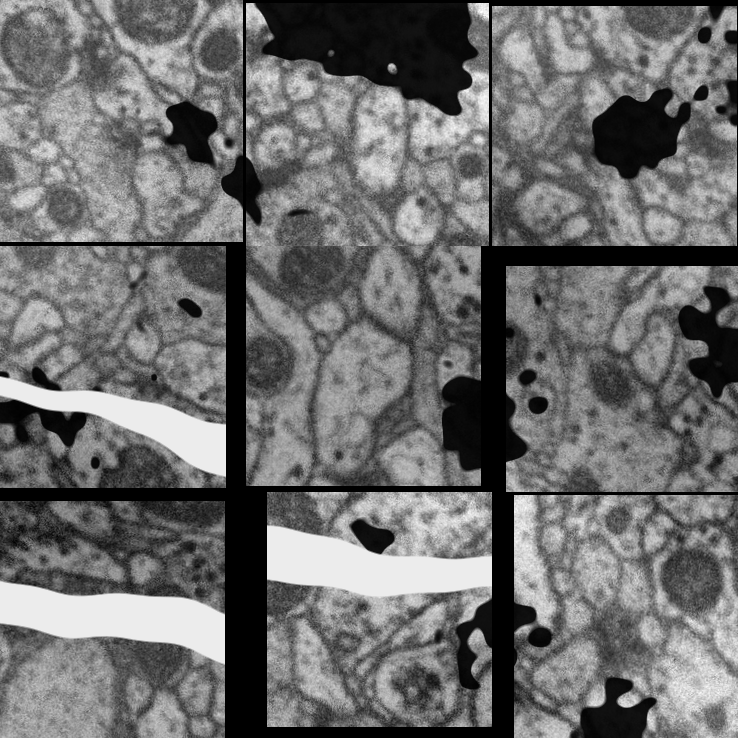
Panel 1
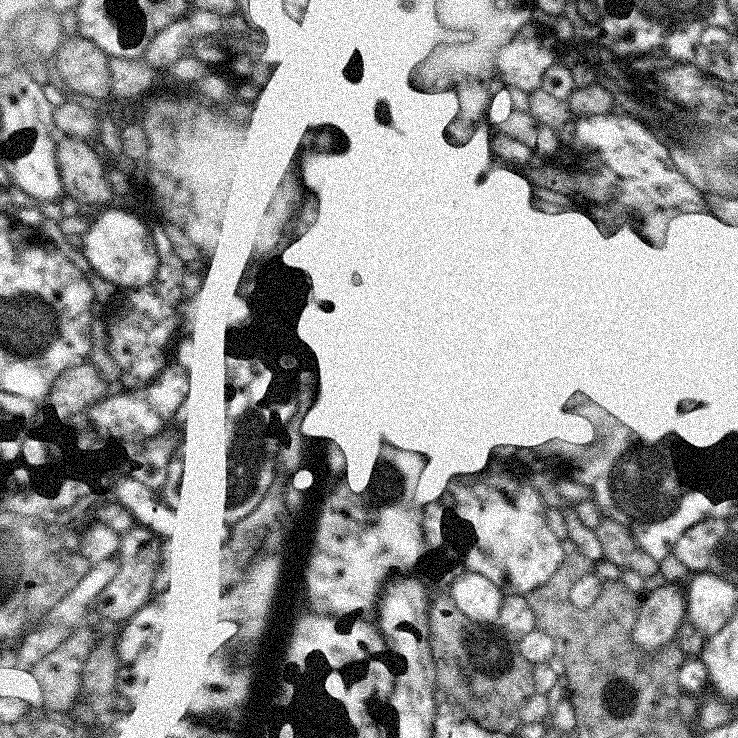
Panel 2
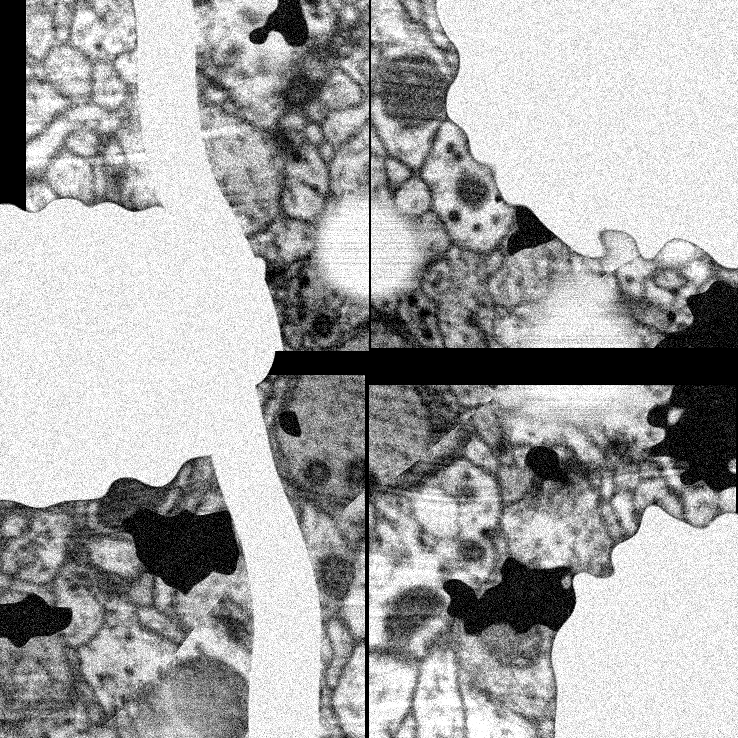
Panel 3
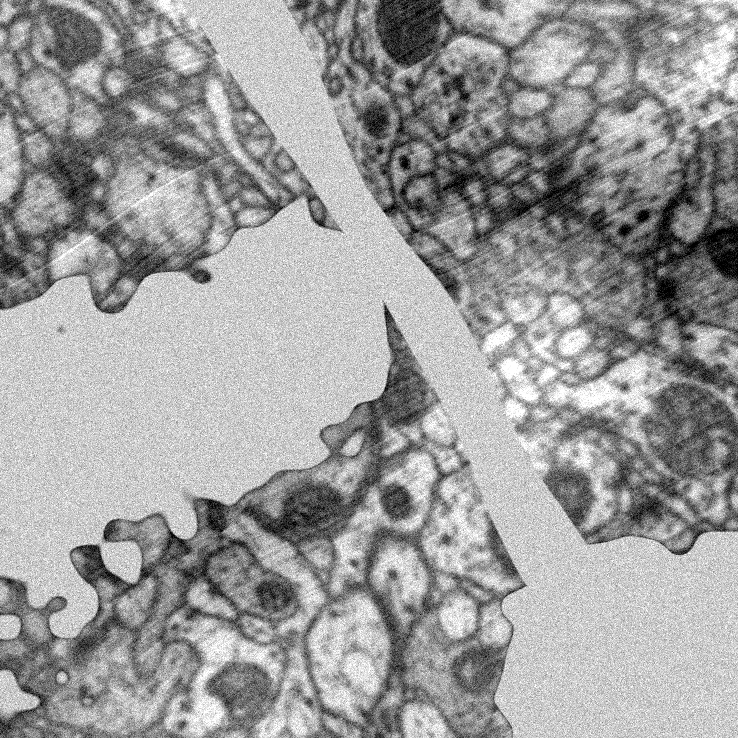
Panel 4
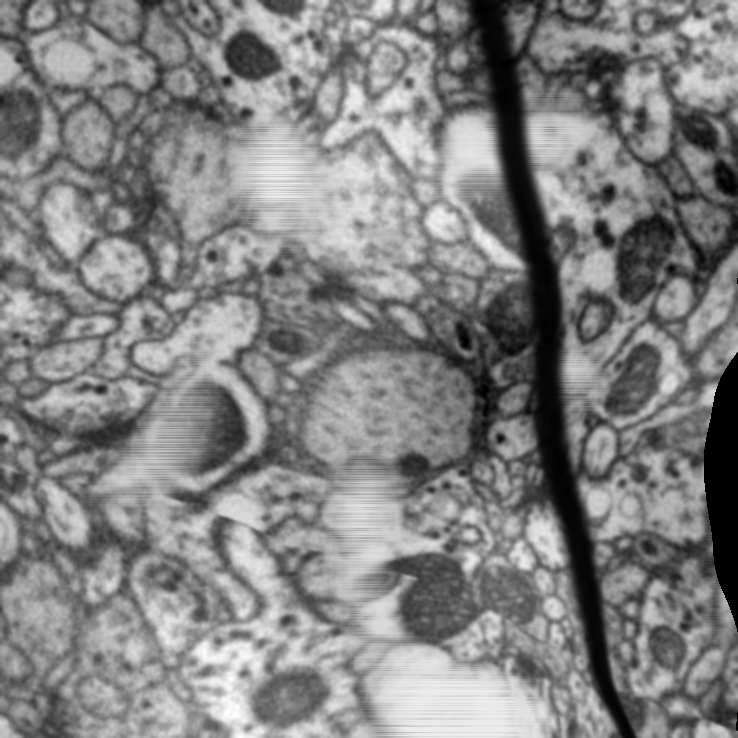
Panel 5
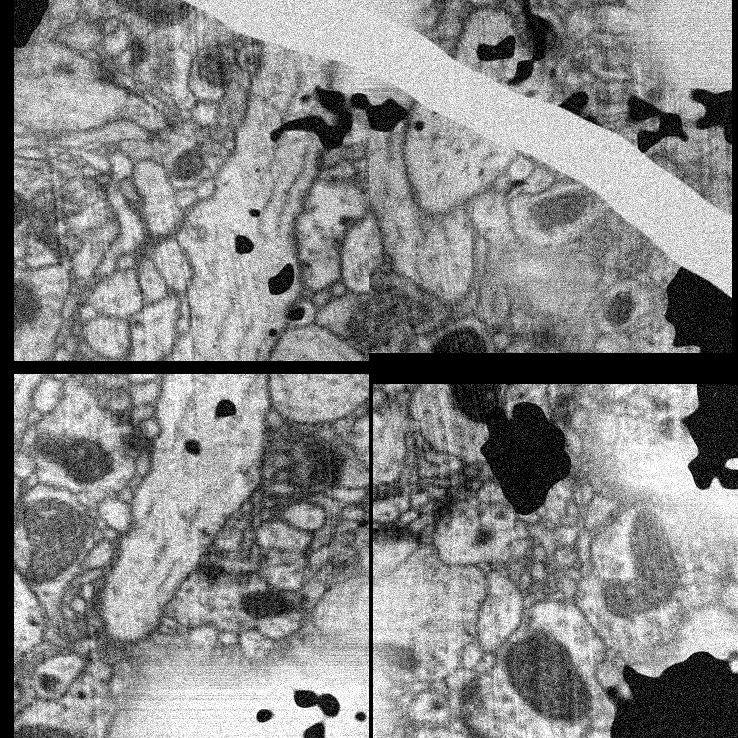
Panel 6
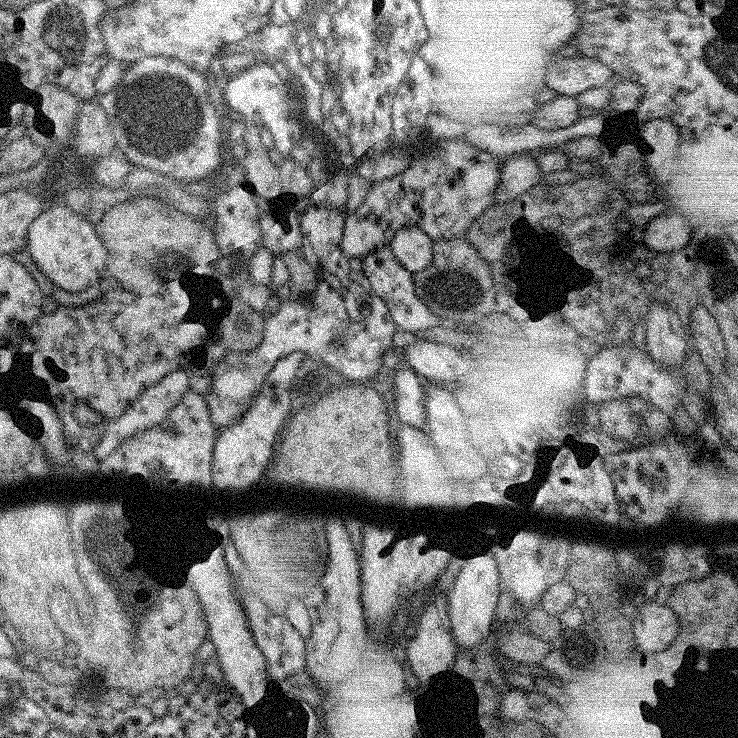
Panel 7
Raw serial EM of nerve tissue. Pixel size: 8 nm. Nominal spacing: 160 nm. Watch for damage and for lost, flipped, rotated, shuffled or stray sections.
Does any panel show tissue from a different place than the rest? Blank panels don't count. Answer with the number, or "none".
6

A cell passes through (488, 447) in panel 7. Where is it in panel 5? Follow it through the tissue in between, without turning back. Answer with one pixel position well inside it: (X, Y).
(516, 398)

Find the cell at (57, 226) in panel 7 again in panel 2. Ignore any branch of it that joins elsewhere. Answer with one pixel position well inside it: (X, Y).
(120, 248)

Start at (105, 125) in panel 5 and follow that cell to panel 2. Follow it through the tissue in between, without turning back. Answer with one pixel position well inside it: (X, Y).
(82, 174)

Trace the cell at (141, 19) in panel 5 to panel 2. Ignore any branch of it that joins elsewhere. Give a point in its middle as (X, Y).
(82, 65)

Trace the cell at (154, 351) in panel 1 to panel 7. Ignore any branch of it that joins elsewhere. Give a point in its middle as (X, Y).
(665, 335)

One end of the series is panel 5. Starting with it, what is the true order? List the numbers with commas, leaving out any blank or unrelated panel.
5, 3, 2, 4, 1, 7

